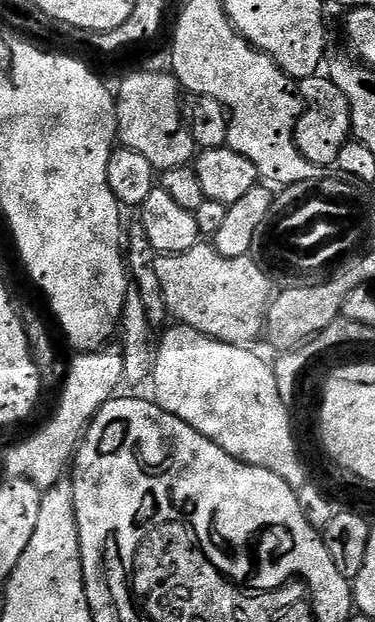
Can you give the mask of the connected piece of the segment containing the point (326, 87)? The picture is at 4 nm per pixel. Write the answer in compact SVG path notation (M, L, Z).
M323 73L300 79L297 86L303 99L303 116L297 121L295 130L297 149L313 165L334 168L341 149L353 135L349 101L345 93L341 93L341 89L337 89L337 85L333 85L333 81Z

